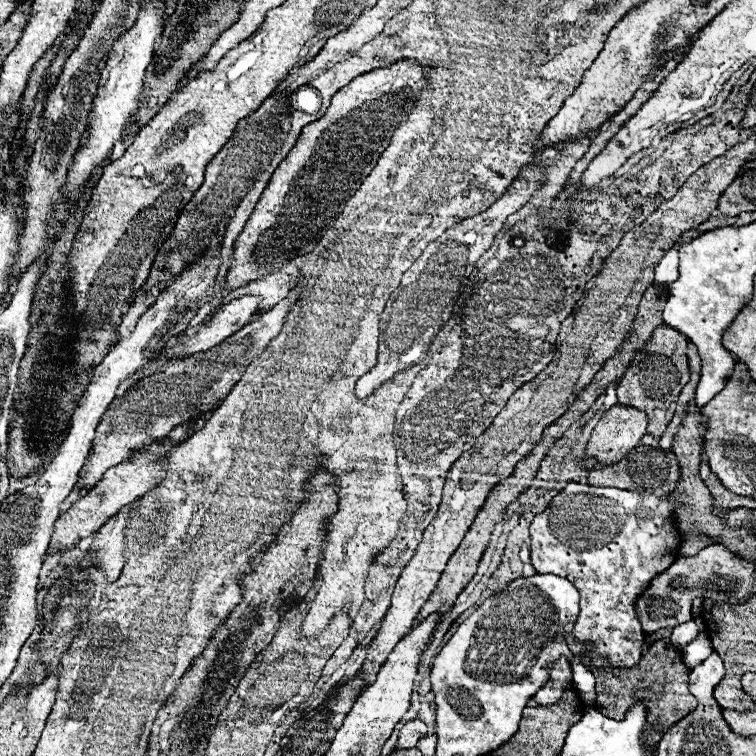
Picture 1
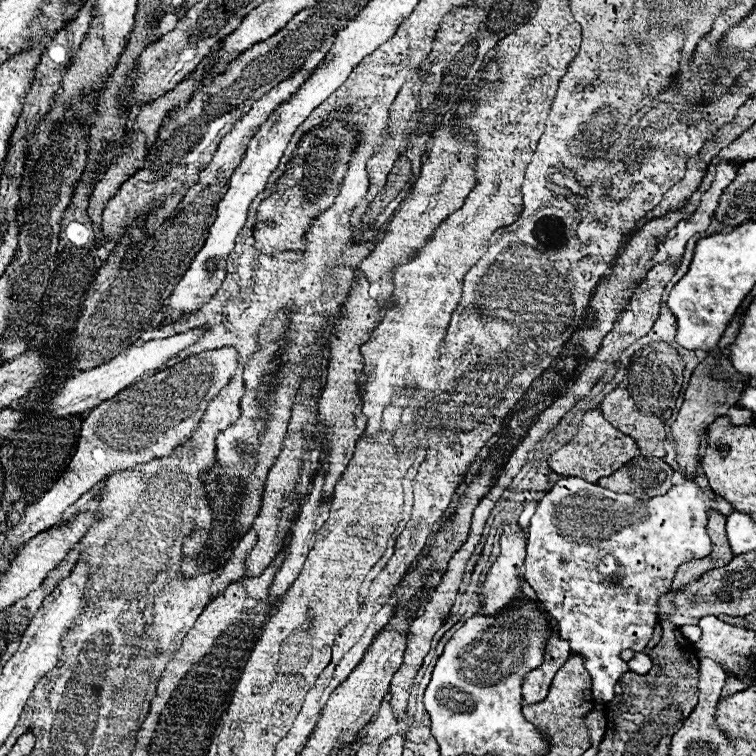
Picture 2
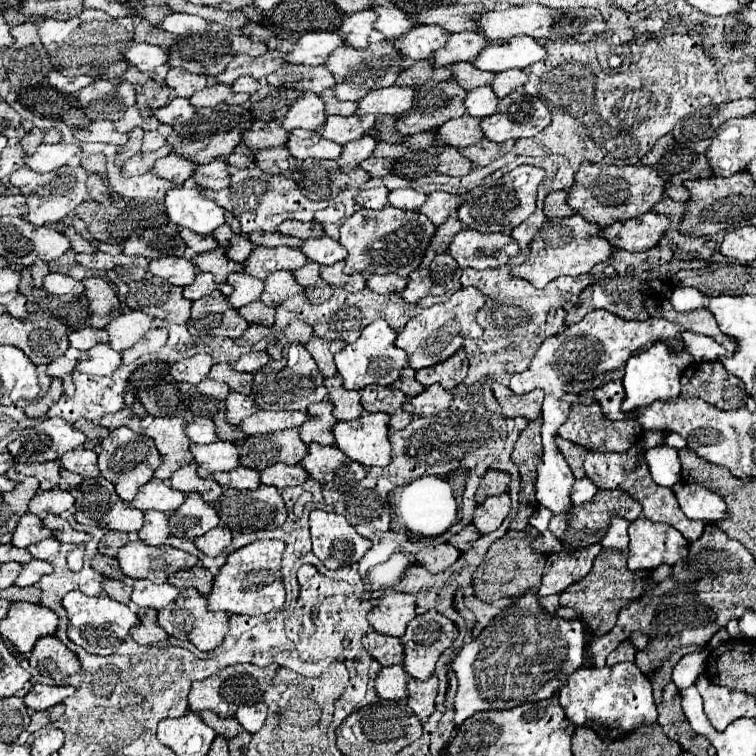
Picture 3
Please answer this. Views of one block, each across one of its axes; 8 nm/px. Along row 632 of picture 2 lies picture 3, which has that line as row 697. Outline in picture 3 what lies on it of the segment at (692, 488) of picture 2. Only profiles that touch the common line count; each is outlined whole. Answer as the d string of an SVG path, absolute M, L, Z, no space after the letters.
M622 662L604 668L578 668L558 694L560 706L576 726L588 726L602 738L620 738L634 732L644 722L656 722L656 706L652 686L634 662Z

